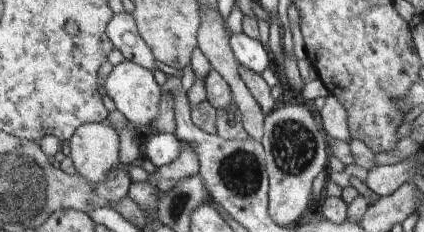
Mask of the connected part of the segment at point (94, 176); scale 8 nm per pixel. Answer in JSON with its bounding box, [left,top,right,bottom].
[69,122,119,184]

